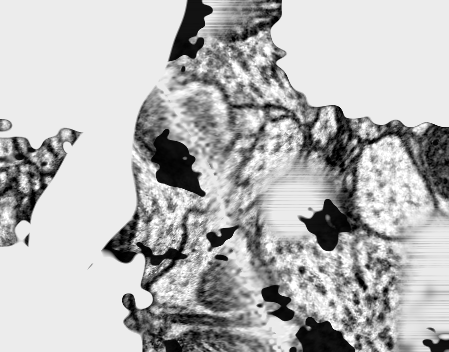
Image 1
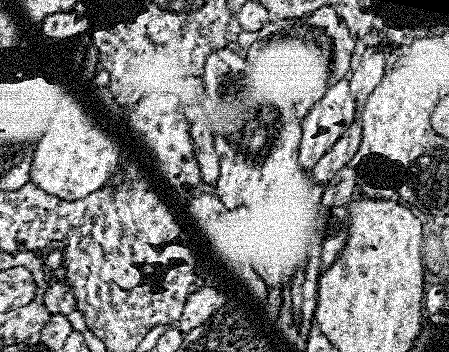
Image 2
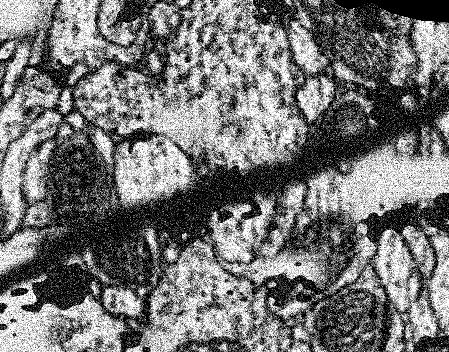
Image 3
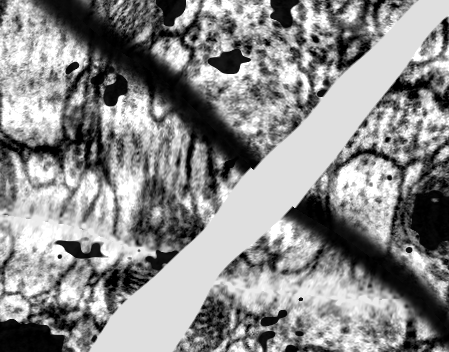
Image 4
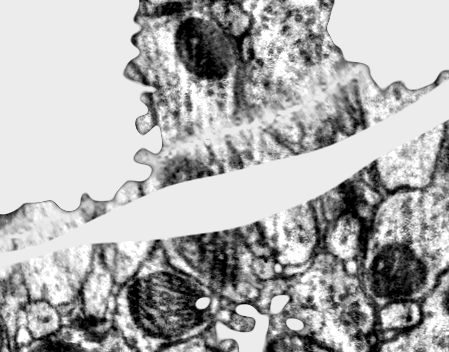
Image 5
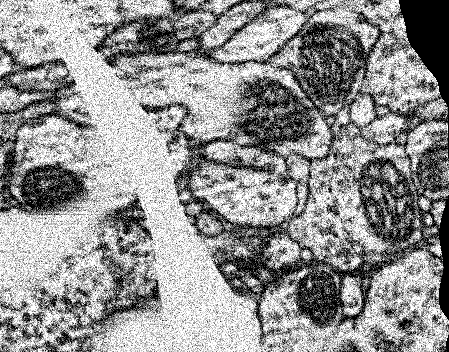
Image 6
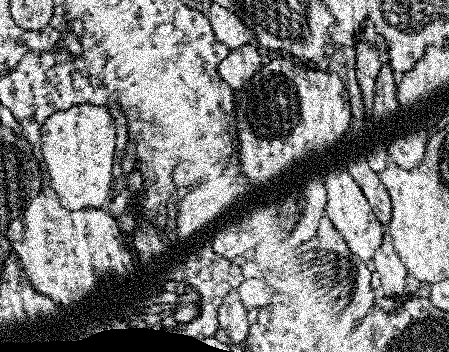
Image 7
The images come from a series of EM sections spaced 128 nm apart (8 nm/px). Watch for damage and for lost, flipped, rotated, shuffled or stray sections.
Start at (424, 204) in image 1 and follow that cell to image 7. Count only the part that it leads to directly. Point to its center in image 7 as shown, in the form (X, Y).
(78, 145)

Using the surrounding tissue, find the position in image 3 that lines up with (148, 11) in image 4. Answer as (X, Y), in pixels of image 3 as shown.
(344, 47)

